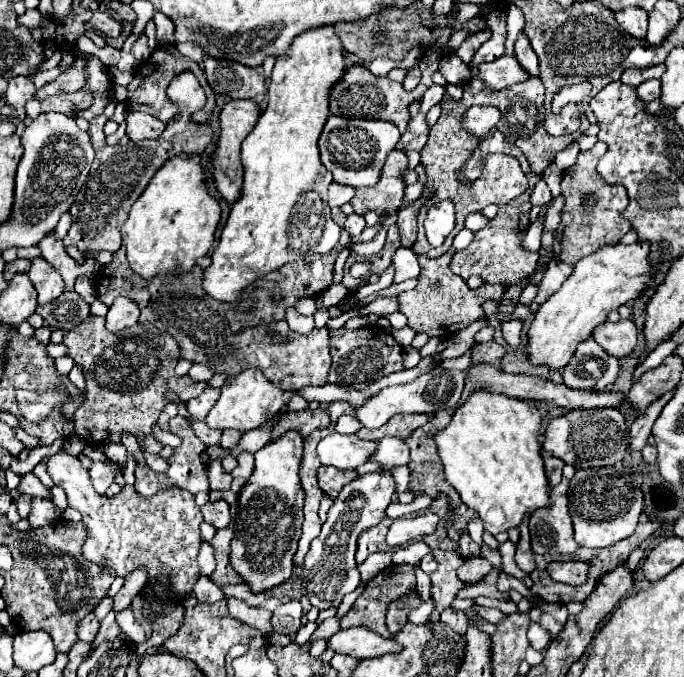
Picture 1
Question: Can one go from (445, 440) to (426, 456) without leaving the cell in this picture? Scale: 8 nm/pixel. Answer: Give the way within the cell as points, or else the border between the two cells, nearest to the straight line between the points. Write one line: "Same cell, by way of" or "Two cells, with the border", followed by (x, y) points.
Two cells, with the border (451, 413), (451, 422), (448, 426), (441, 427), (441, 430), (438, 430), (433, 435), (433, 441), (436, 443), (445, 481), (454, 490)

